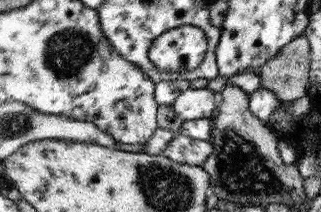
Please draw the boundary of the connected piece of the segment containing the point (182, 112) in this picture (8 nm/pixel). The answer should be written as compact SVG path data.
M207 87L188 88L174 100L172 107L184 121L210 118L216 109L216 97Z

